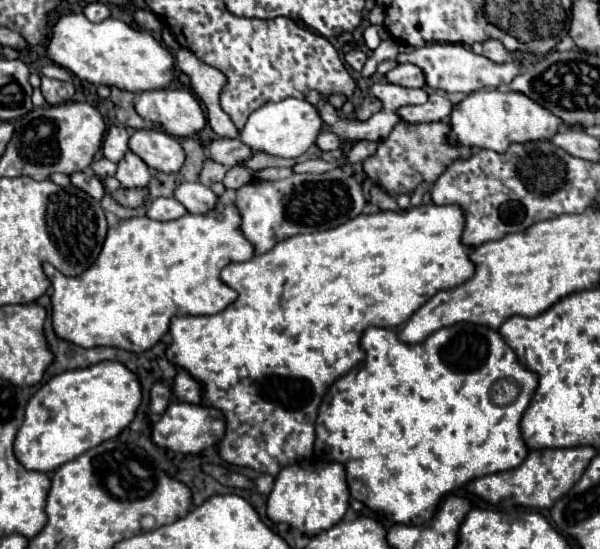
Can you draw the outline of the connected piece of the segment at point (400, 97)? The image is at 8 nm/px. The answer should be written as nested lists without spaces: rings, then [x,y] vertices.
[[[375,83],[371,87],[371,93],[381,99],[383,111],[397,111],[403,105],[421,105],[427,101],[425,89],[407,89],[401,85],[391,83]]]

